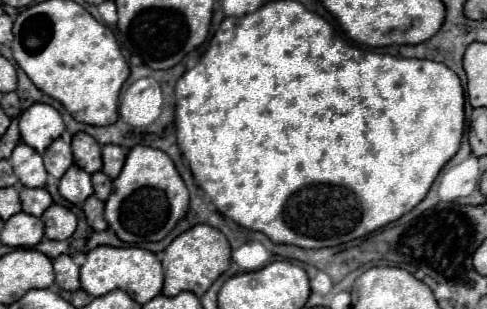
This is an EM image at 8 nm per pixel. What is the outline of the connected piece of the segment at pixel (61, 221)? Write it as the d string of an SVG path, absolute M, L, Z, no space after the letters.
M59 204L49 206L43 212L41 220L45 224L45 236L49 240L67 240L77 228L75 214L71 210L67 210L65 206L59 206Z

